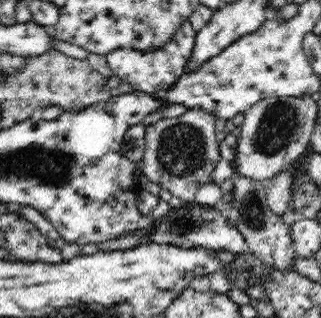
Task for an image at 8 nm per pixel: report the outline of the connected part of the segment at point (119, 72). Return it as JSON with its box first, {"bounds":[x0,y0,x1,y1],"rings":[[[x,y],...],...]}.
{"bounds":[105,21,195,95],"rings":[[[189,21],[182,22],[178,32],[168,44],[162,48],[150,50],[150,52],[138,52],[120,48],[105,55],[107,64],[113,74],[118,76],[126,84],[130,84],[134,90],[153,95],[158,90],[168,90],[184,74],[190,53],[194,46],[195,32]]]}

